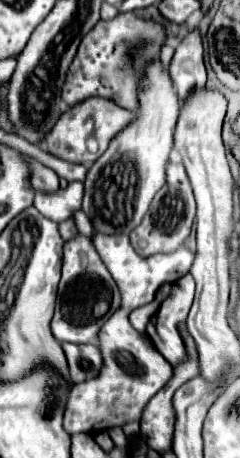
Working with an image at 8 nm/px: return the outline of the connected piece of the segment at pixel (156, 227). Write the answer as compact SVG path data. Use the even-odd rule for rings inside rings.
M168 164L164 188L160 190L160 194L156 194L156 200L152 202L148 214L144 216L142 226L132 230L132 234L130 234L132 248L140 256L154 256L160 252L176 250L188 238L190 228L194 224L194 214L196 214L196 202L192 196L192 188L190 188L186 170L182 168L182 164Z

